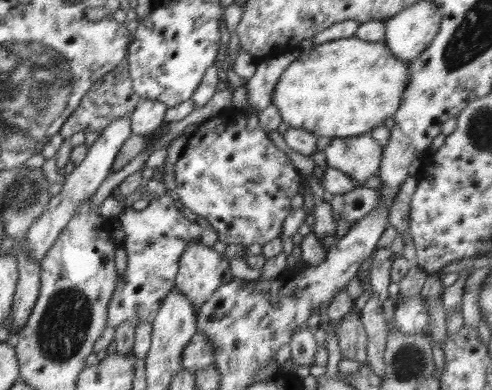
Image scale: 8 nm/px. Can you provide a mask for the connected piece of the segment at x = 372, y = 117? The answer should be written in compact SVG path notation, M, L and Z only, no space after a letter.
M355 36L349 38L340 38L339 40L331 40L331 42L324 42L323 44L314 45L310 51L301 51L299 58L285 67L285 72L281 76L281 80L275 84L275 90L272 92L271 102L277 107L281 120L285 124L293 128L304 128L318 137L327 138L343 138L348 136L357 136L364 132L371 131L375 127L384 125L384 121L387 118L391 118L396 113L396 110L401 104L401 95L408 89L409 86L409 71L410 62L403 62L400 58L393 56L391 50L384 41L371 42L369 40L363 40Z

